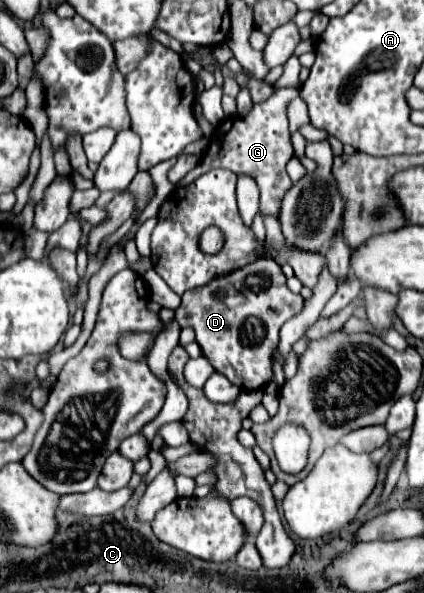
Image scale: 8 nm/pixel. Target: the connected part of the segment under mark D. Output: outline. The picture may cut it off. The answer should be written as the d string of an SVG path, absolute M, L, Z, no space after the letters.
M259 259L229 273L225 283L213 283L207 293L193 291L191 295L187 291L181 299L181 307L175 311L177 323L195 331L201 351L215 371L223 371L243 391L263 389L267 385L273 373L271 357L279 343L279 329L305 307L305 299L289 291L281 265L273 259Z

